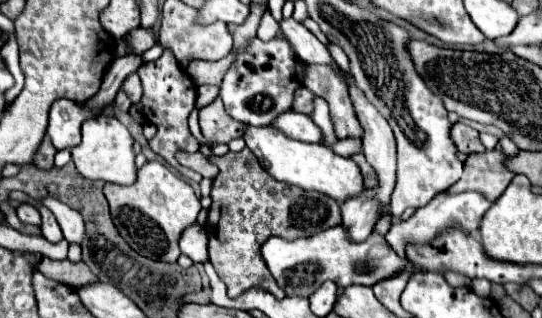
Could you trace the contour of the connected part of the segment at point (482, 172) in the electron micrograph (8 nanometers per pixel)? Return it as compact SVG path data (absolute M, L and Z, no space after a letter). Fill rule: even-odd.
M502 149L468 155L462 179L454 187L450 187L448 193L462 193L466 189L474 189L484 193L486 199L496 201L516 175L504 165L506 159L508 157Z

